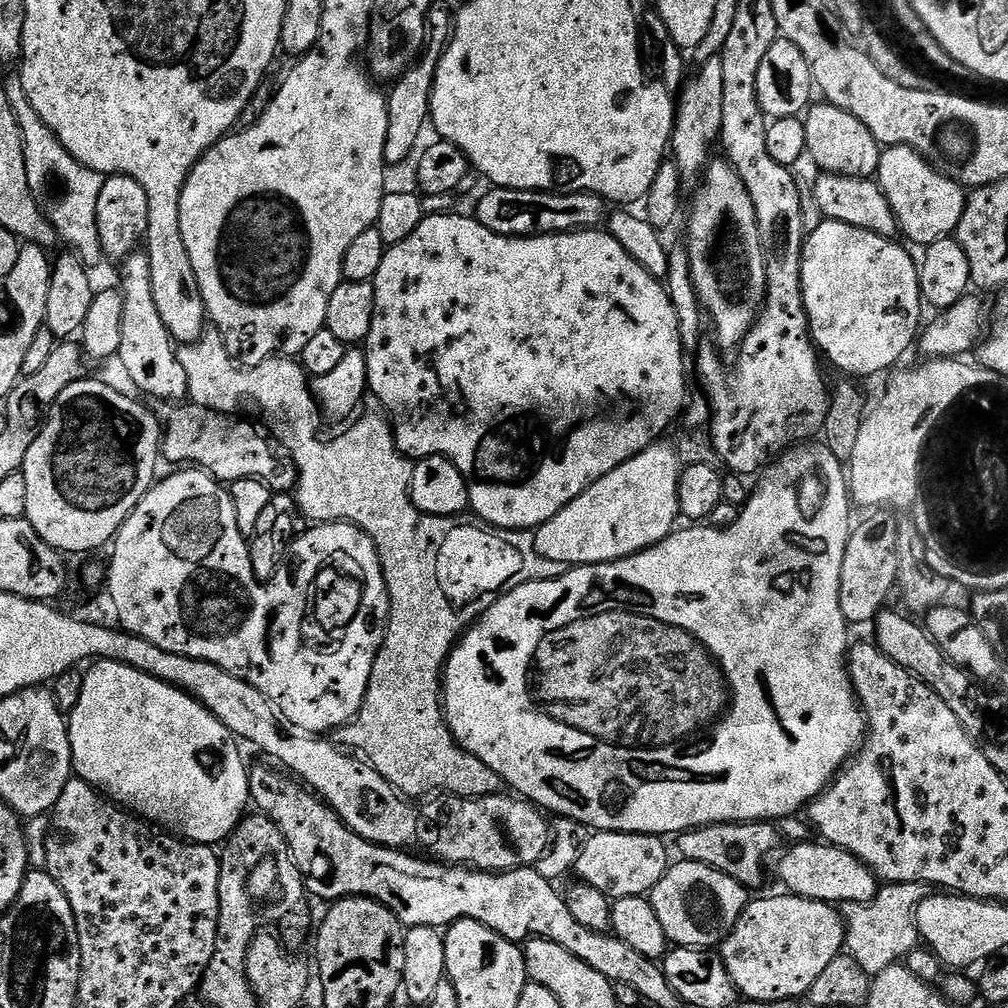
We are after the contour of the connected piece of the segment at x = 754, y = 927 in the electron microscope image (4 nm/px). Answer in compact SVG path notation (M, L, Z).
M785 894L785 896L764 896L761 900L756 900L756 898L749 899L746 910L742 914L740 921L737 922L736 928L733 929L732 935L719 946L718 955L724 960L724 965L734 982L736 991L744 1000L778 1002L779 1000L796 1000L800 998L803 992L811 993L816 987L818 978L822 975L822 970L826 970L826 966L830 966L830 962L834 962L834 958L841 955L845 951L845 948L846 921L843 915L833 905L826 904L823 900L808 900L804 896Z

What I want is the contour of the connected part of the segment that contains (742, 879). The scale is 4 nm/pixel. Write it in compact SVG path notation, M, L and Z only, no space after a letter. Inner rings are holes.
M772 822L759 824L711 824L705 828L695 828L693 832L681 832L678 837L680 856L690 863L704 863L722 874L729 875L749 890L764 884L764 863L768 855L780 844L776 833L777 825Z

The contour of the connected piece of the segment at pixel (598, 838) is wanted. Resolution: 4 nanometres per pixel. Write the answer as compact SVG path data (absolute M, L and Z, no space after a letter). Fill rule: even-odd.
M597 832L583 841L578 854L574 876L581 884L602 890L608 899L621 900L631 896L648 896L651 890L670 867L668 848L663 839L646 834L626 834L625 832Z

